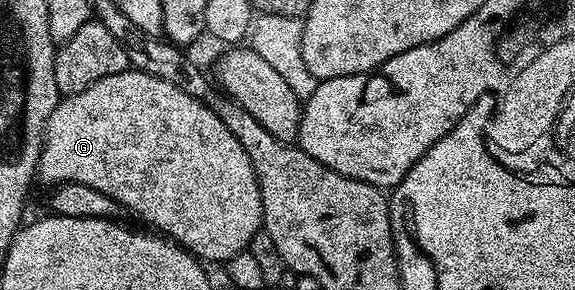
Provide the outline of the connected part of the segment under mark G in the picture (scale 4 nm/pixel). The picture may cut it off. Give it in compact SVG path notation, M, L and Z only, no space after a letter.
M135 69L107 75L94 81L94 85L82 89L82 93L61 98L60 104L54 109L54 113L50 113L48 124L44 127L44 144L40 150L38 175L39 178L44 178L48 185L81 183L103 189L111 199L120 203L121 208L128 210L129 207L130 210L137 211L149 223L145 223L149 228L155 229L173 243L179 243L197 259L207 261L209 264L210 262L223 264L239 251L246 251L249 241L262 230L264 214L258 181L250 165L250 157L246 157L246 149L238 145L236 132L226 129L226 125L222 125L222 121L209 107L205 107L200 100L190 97L190 93L182 93L178 85L170 85L170 81L162 81L162 77L154 77L150 73L142 73Z

